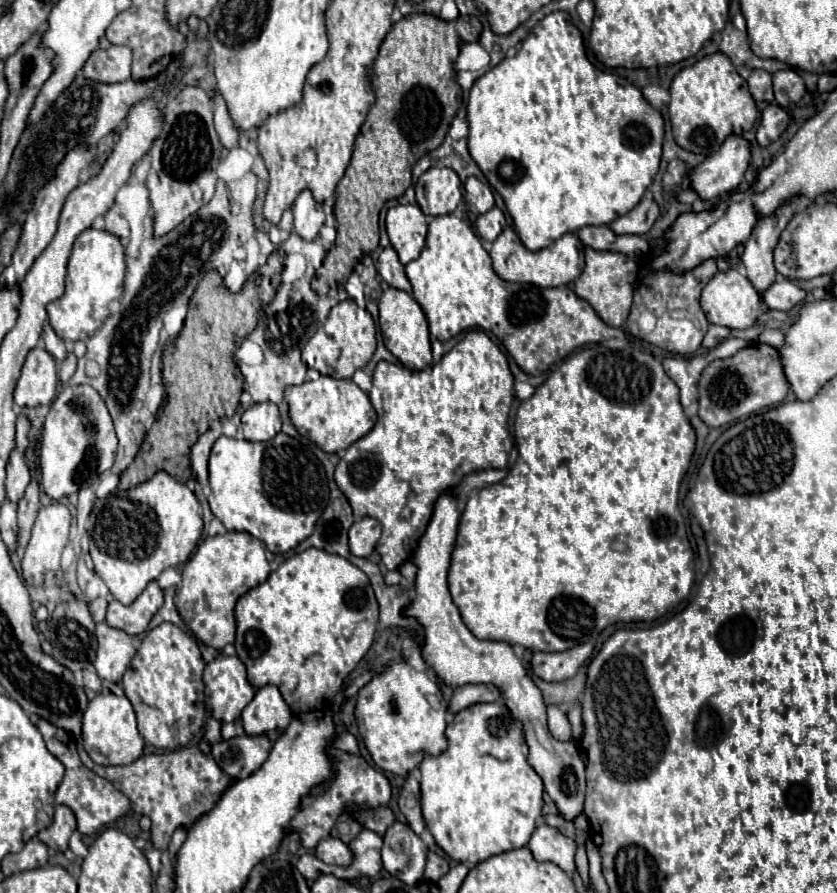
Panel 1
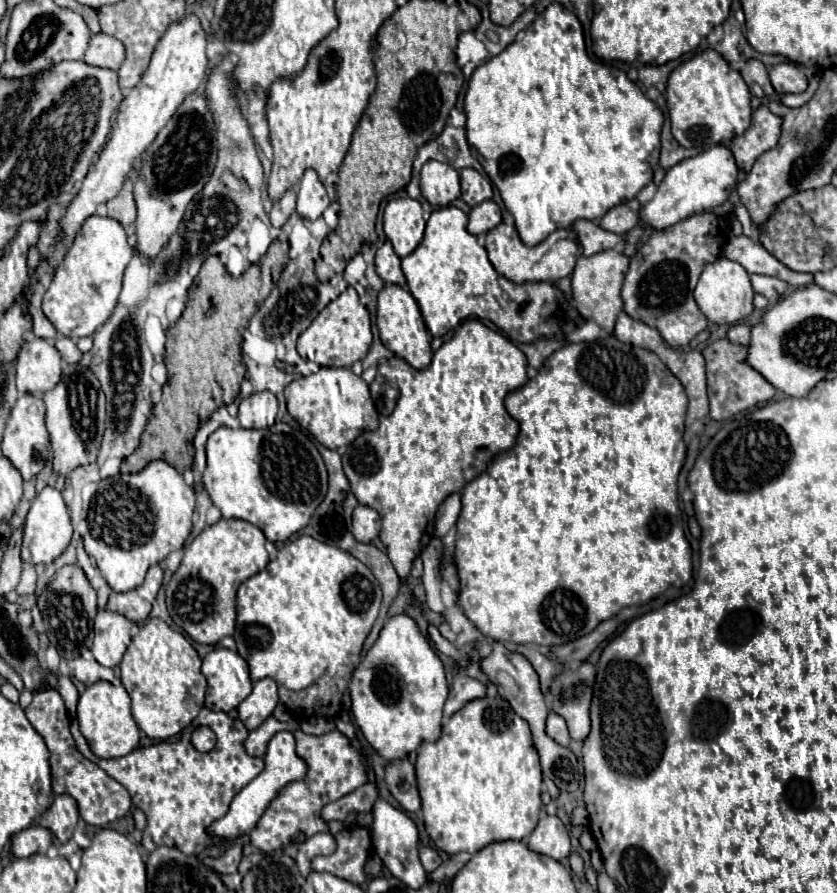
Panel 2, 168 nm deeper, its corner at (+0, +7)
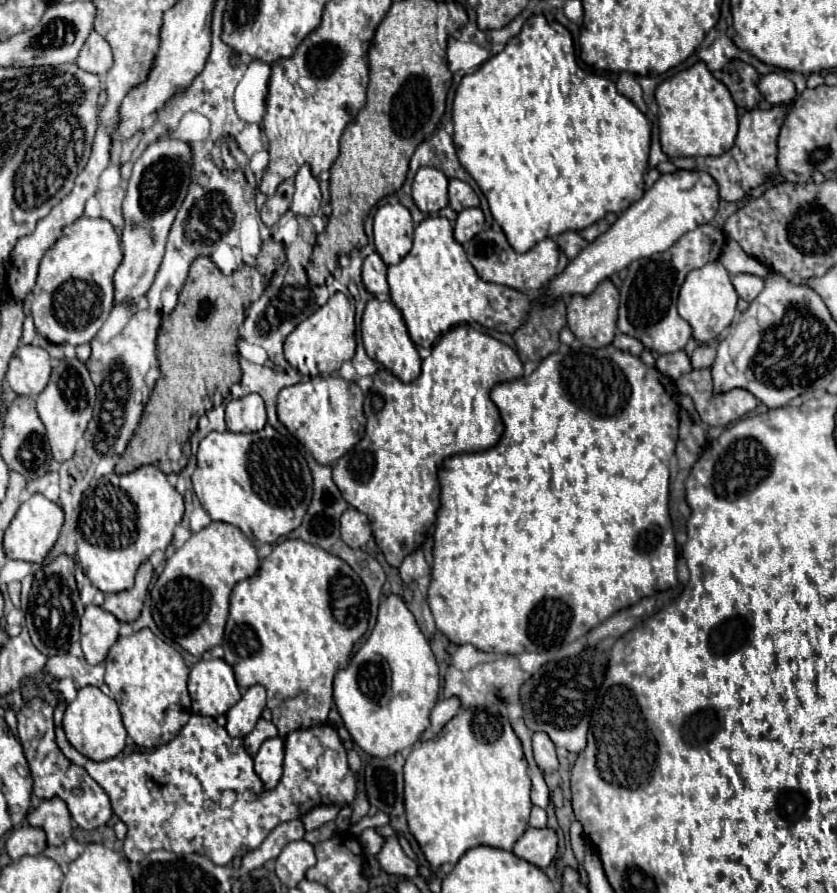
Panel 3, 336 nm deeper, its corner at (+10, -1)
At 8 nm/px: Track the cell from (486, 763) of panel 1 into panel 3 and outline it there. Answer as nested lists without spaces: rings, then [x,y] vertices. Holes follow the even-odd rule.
[[[466,708],[458,712],[436,738],[416,742],[404,764],[404,780],[408,826],[432,868],[440,868],[446,862],[456,864],[464,852],[474,846],[512,850],[516,840],[528,828],[532,810],[528,762],[510,722],[502,718],[498,710]]]

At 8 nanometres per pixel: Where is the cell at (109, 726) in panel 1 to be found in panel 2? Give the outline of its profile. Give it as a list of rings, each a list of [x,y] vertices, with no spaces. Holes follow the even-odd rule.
[[[104,680],[90,684],[80,694],[76,718],[80,724],[80,732],[84,734],[86,742],[98,758],[120,758],[138,746],[140,730],[130,712],[130,696],[122,686],[114,686]]]

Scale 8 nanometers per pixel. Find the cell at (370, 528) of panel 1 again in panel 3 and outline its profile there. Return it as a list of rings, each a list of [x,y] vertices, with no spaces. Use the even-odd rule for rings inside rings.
[[[348,508],[342,514],[340,532],[342,532],[342,540],[350,548],[362,548],[372,538],[372,528],[370,528],[368,516],[358,512],[356,508]]]

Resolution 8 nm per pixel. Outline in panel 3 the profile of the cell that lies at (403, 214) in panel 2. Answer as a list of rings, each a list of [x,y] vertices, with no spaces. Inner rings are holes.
[[[384,204],[374,216],[376,252],[386,264],[398,264],[412,248],[412,216],[402,204]]]

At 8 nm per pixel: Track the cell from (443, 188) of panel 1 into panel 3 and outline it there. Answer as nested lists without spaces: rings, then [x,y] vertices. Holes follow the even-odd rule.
[[[420,168],[412,182],[414,204],[424,214],[436,214],[448,206],[448,178],[436,168]]]

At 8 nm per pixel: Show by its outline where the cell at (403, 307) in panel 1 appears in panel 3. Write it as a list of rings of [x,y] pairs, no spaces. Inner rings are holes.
[[[372,298],[366,304],[366,310],[362,314],[362,340],[364,340],[364,348],[366,354],[374,360],[378,360],[384,368],[388,368],[392,374],[396,374],[402,382],[412,382],[420,376],[420,356],[416,352],[414,342],[408,336],[408,328],[404,324],[404,318],[400,314],[400,310],[390,302],[382,302],[378,298]]]

